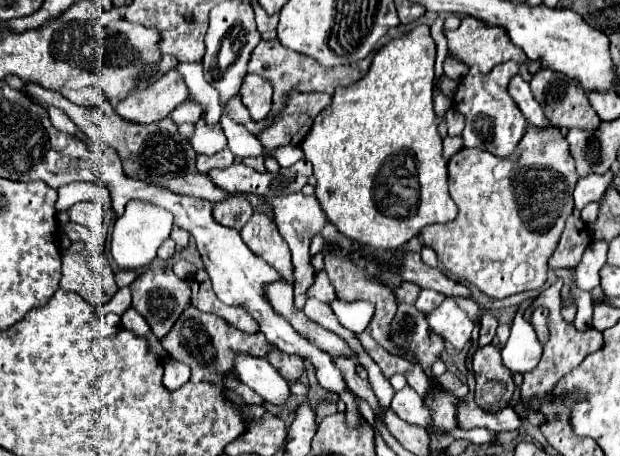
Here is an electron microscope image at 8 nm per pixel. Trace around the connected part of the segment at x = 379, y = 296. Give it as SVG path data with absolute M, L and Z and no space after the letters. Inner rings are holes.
M328 254L328 256L324 256L324 262L326 262L326 272L328 272L328 276L330 276L330 280L332 280L334 288L336 288L336 296L340 300L346 300L346 302L350 302L350 300L368 300L368 302L372 302L376 306L376 314L374 314L374 318L370 322L370 330L372 330L372 336L376 338L376 342L382 348L386 348L388 352L398 354L402 358L410 358L412 362L416 362L416 358L412 358L412 354L408 354L408 350L400 350L400 346L392 346L392 340L390 340L390 322L396 316L396 308L398 308L396 296L392 294L392 290L388 290L384 284L380 284L376 280L366 278L366 272L358 264L354 264L352 260L348 260L344 256L332 256L332 254Z

